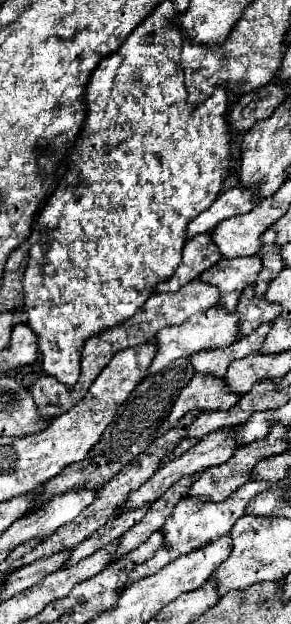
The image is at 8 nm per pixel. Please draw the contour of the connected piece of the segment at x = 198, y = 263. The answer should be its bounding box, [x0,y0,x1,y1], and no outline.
[155,234,217,292]

